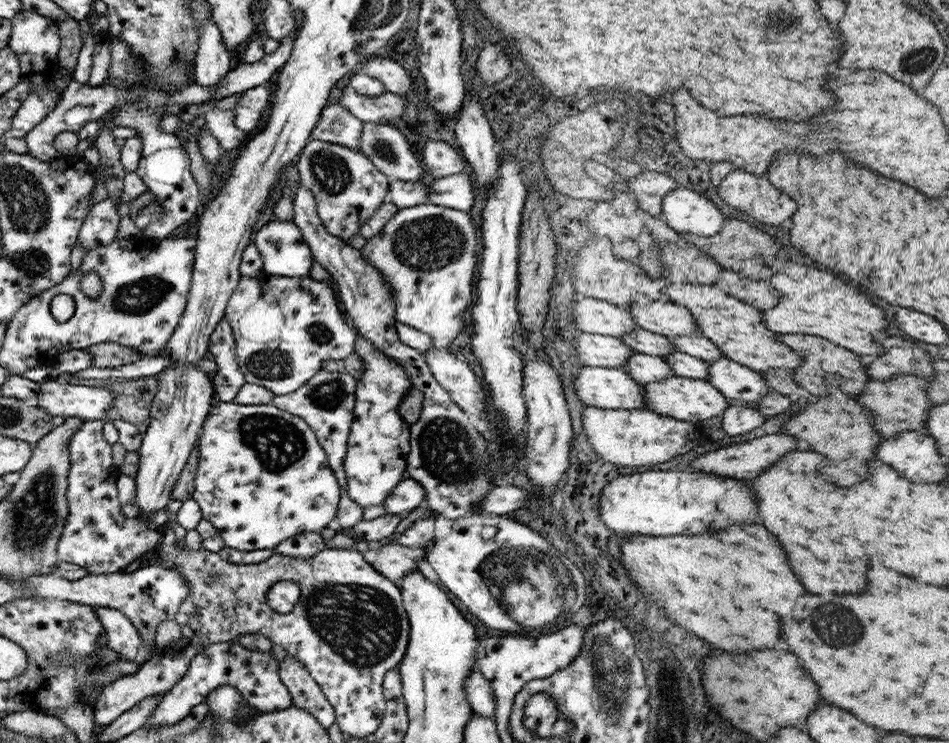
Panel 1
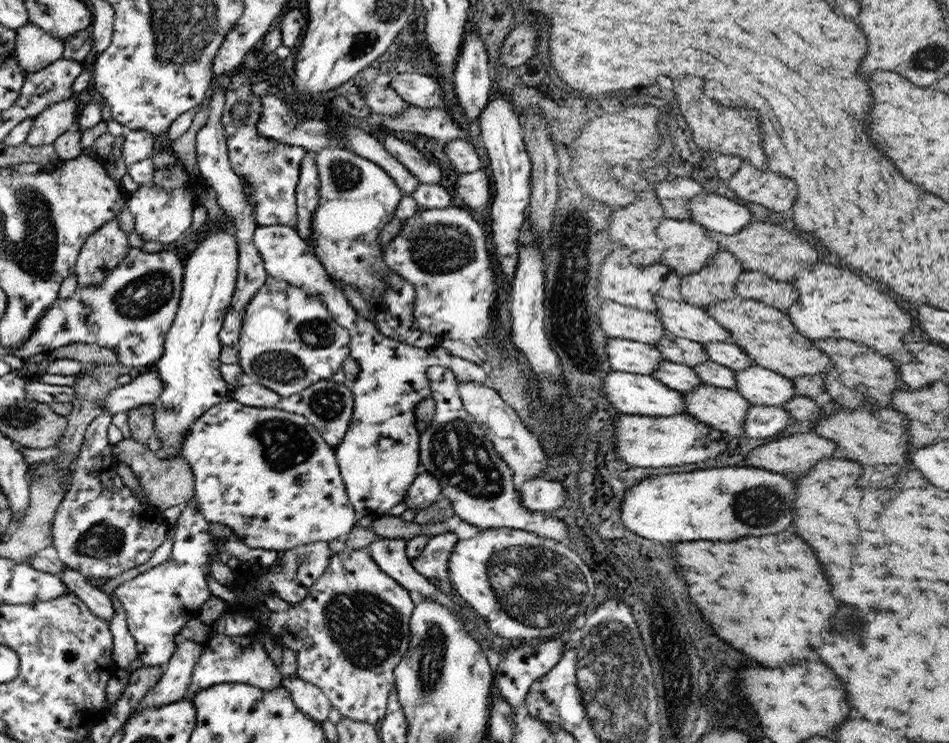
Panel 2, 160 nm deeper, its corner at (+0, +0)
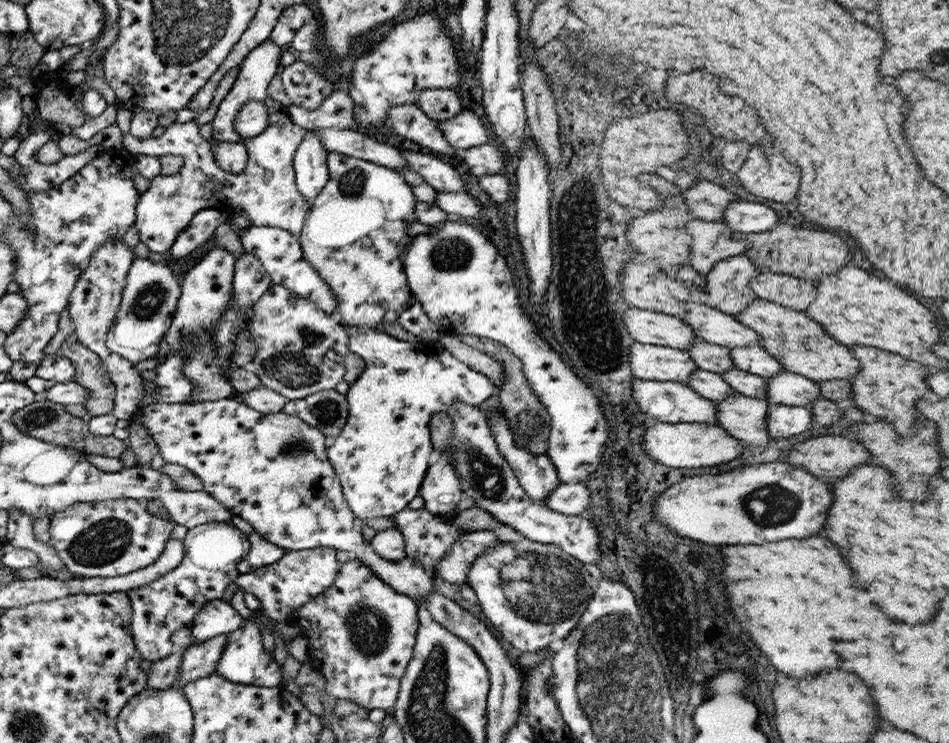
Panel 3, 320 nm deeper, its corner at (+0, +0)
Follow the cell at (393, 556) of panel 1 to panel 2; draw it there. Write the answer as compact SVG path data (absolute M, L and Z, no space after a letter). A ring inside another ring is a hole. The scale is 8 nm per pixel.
M449 532L431 538L423 553L410 560L411 565L422 576L450 580L449 558L458 541L458 536Z

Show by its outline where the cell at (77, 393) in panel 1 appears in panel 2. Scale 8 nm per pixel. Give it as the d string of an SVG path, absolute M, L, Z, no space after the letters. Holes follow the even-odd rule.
M156 369L142 371L130 383L119 385L103 400L106 414L128 411L143 404L153 405L165 389L164 379Z

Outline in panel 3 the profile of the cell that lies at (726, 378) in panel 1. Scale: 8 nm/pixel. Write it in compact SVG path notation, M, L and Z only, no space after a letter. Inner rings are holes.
M783 370L780 374L766 380L769 384L769 394L765 400L772 405L809 407L821 396L817 381L796 373Z

